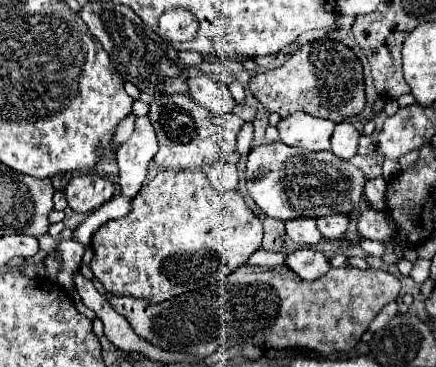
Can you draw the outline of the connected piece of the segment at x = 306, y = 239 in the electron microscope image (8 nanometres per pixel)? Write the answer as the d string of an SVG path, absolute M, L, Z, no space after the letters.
M290 219L286 221L286 233L298 245L314 247L322 239L322 235L318 233L316 219Z

